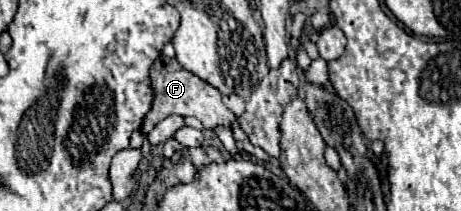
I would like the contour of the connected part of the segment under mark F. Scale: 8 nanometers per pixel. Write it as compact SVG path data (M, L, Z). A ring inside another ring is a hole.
M159 57L155 65L151 67L151 79L153 79L153 89L155 89L155 99L153 107L147 113L141 131L147 135L159 121L163 121L167 115L181 115L181 117L197 117L205 129L215 129L217 125L223 125L225 129L231 129L231 125L237 121L237 117L223 105L221 93L209 85L207 81L201 81L197 75L191 71L183 69L177 59L167 59Z

